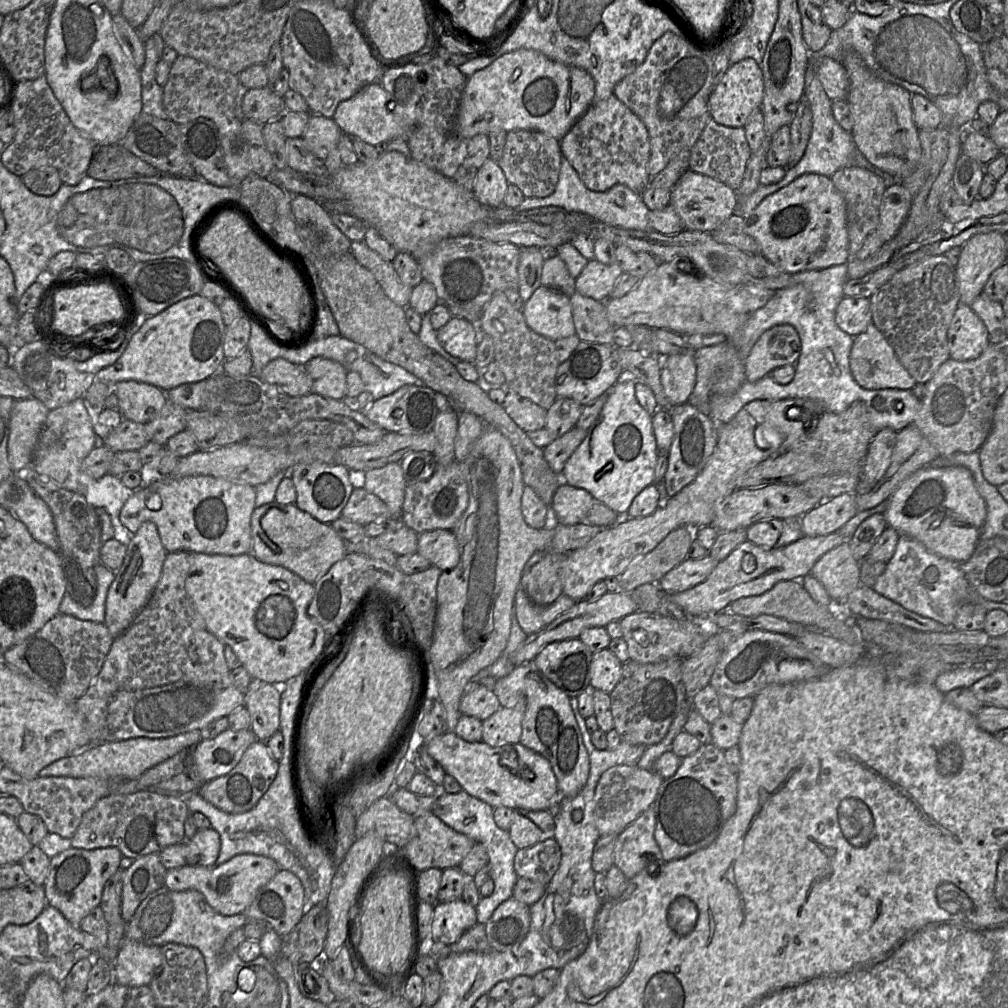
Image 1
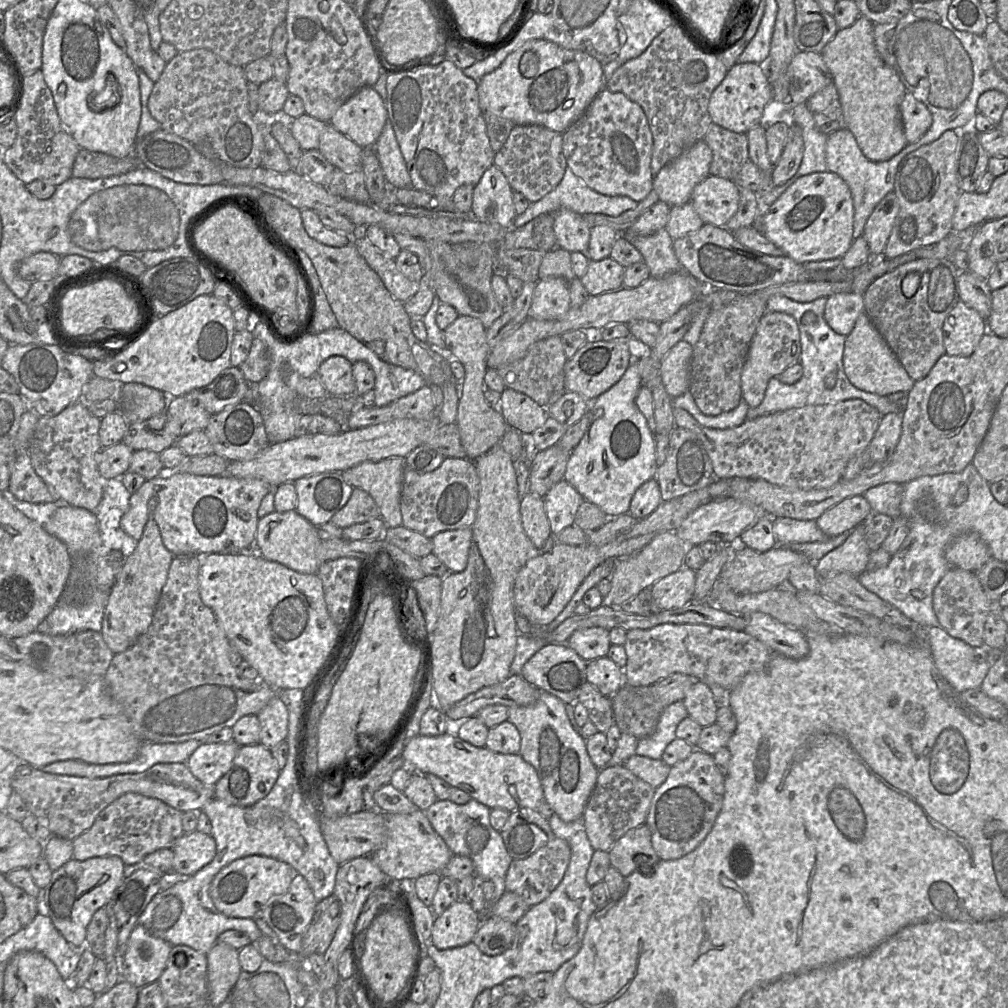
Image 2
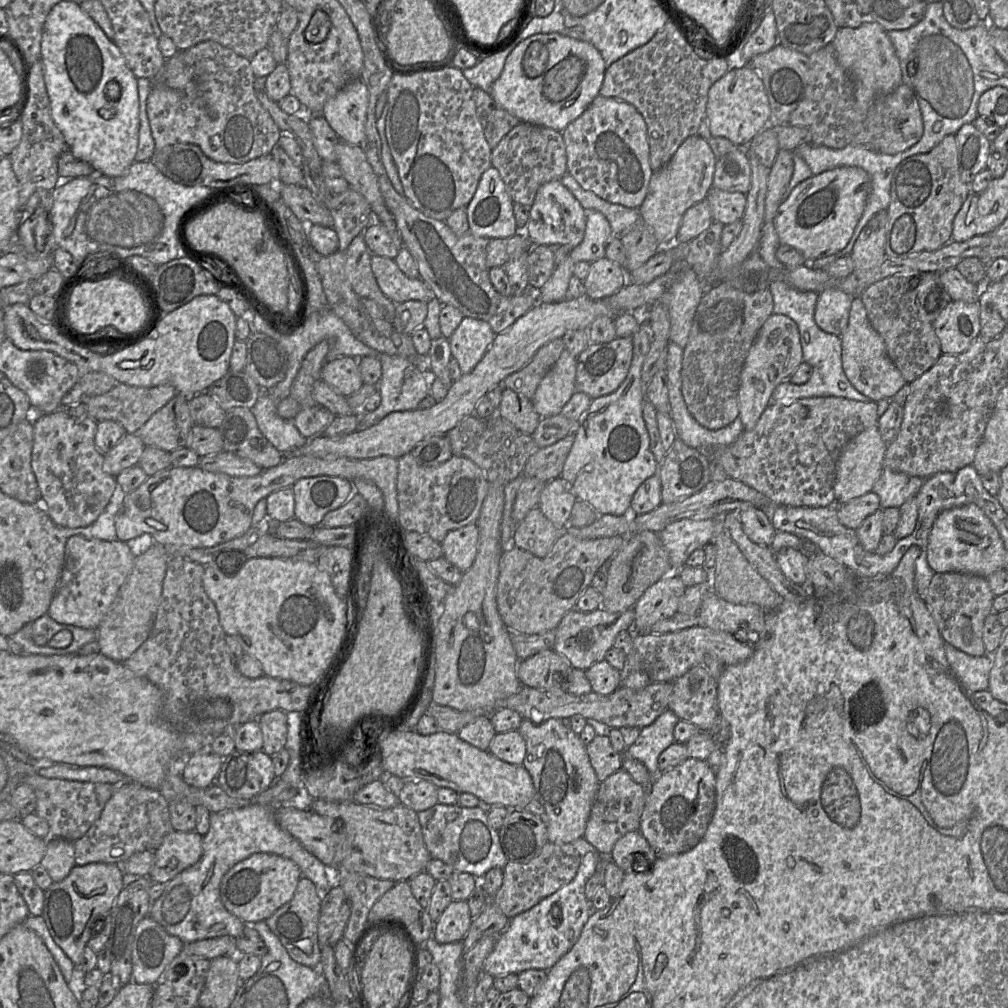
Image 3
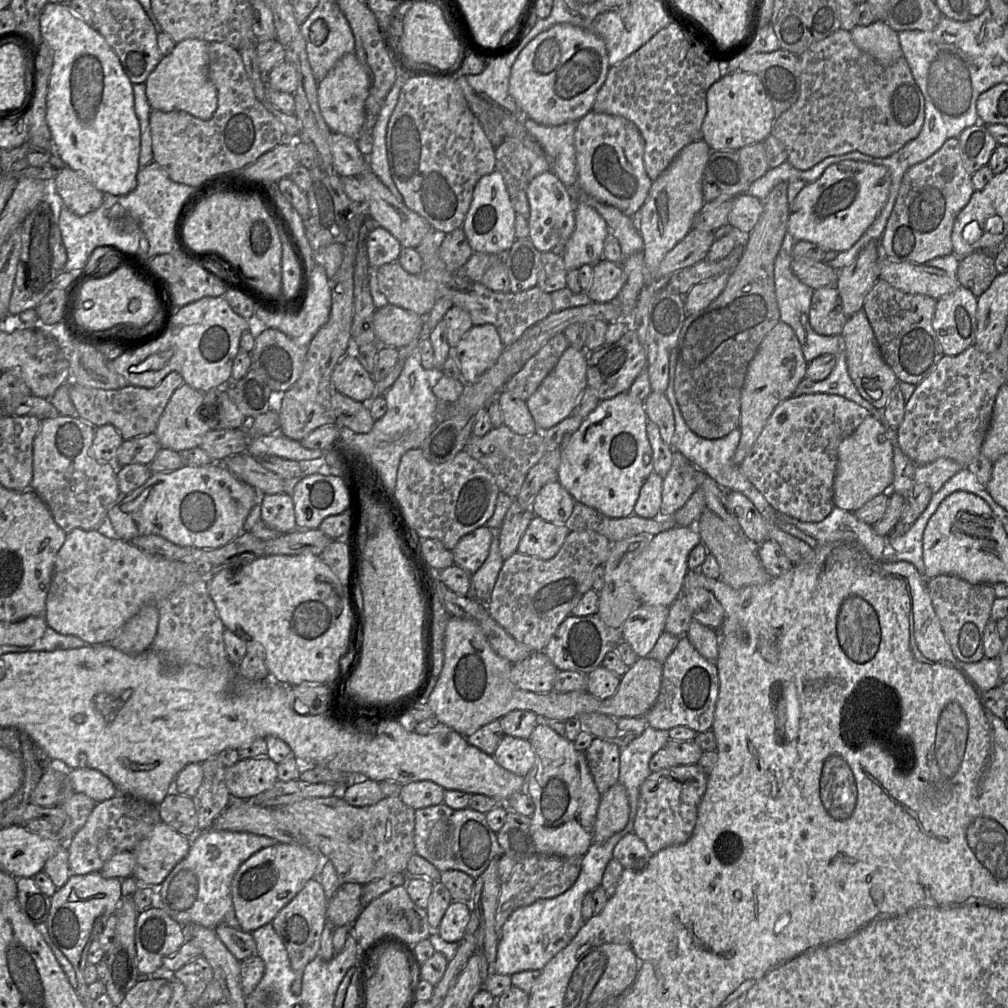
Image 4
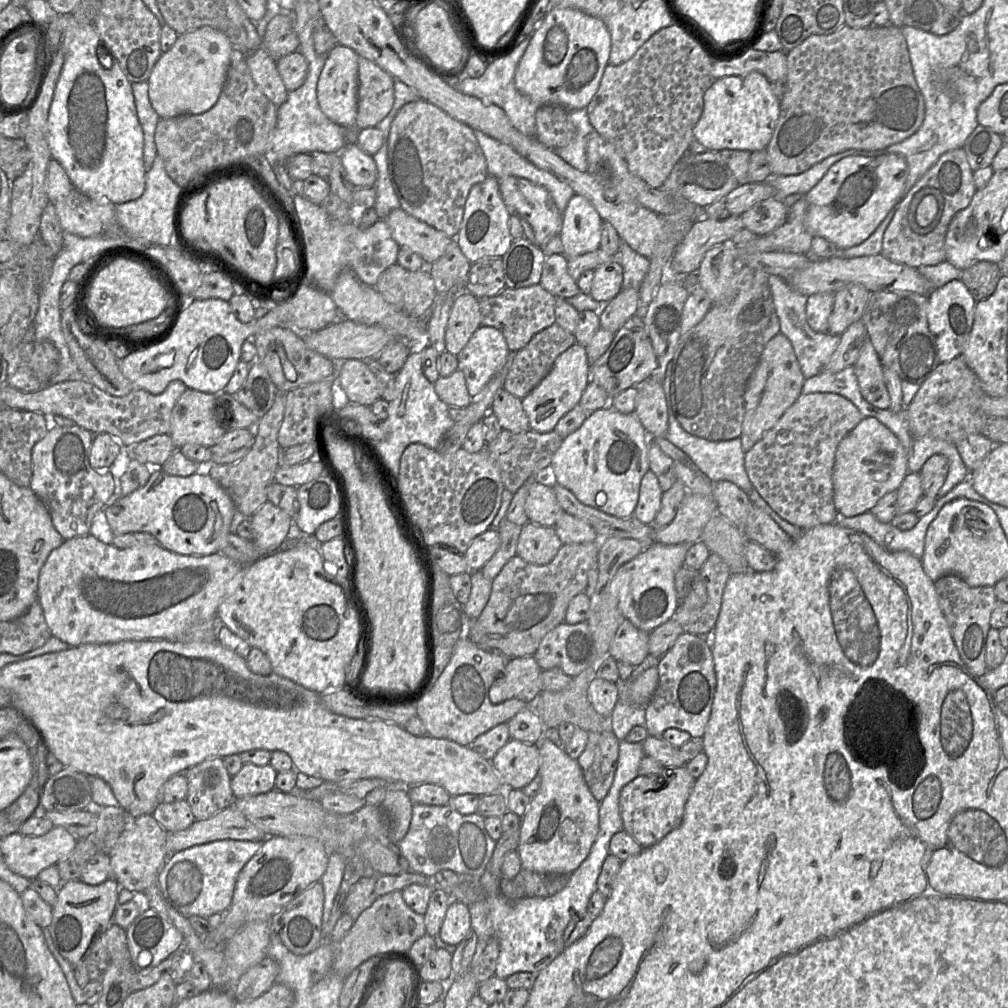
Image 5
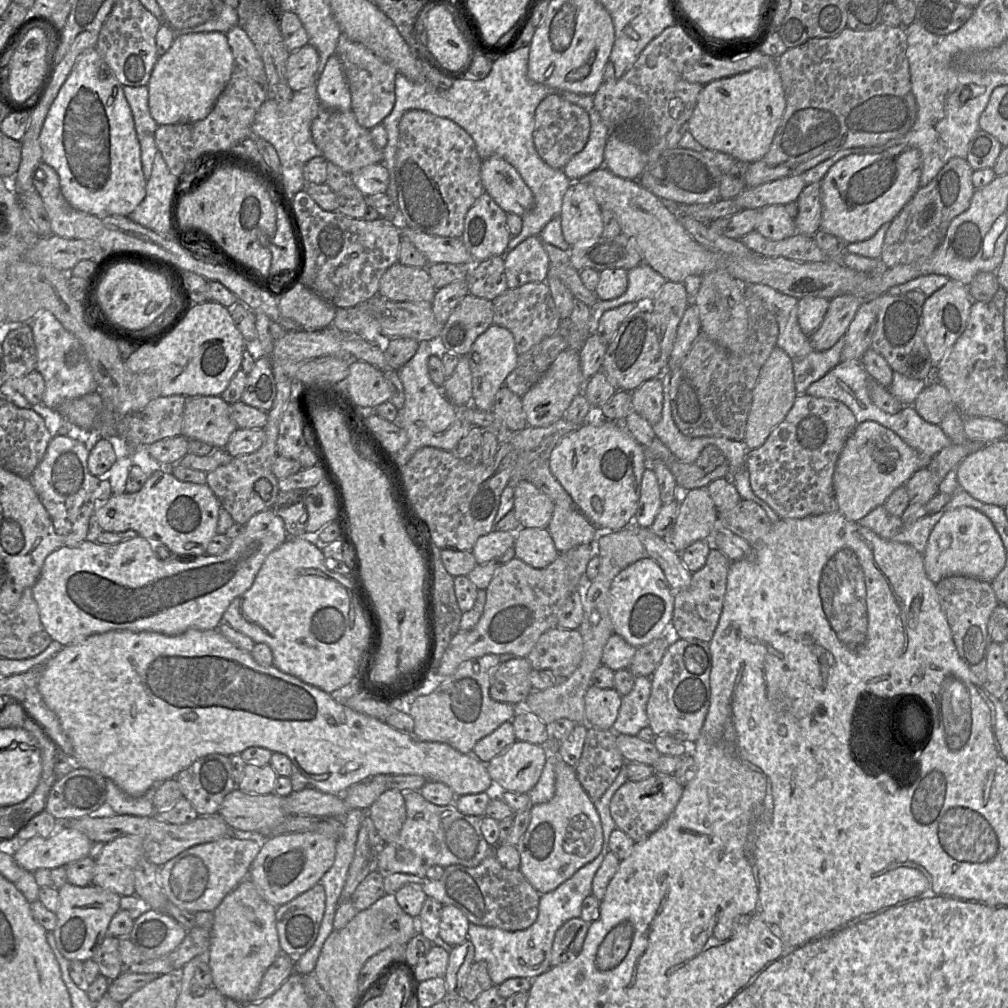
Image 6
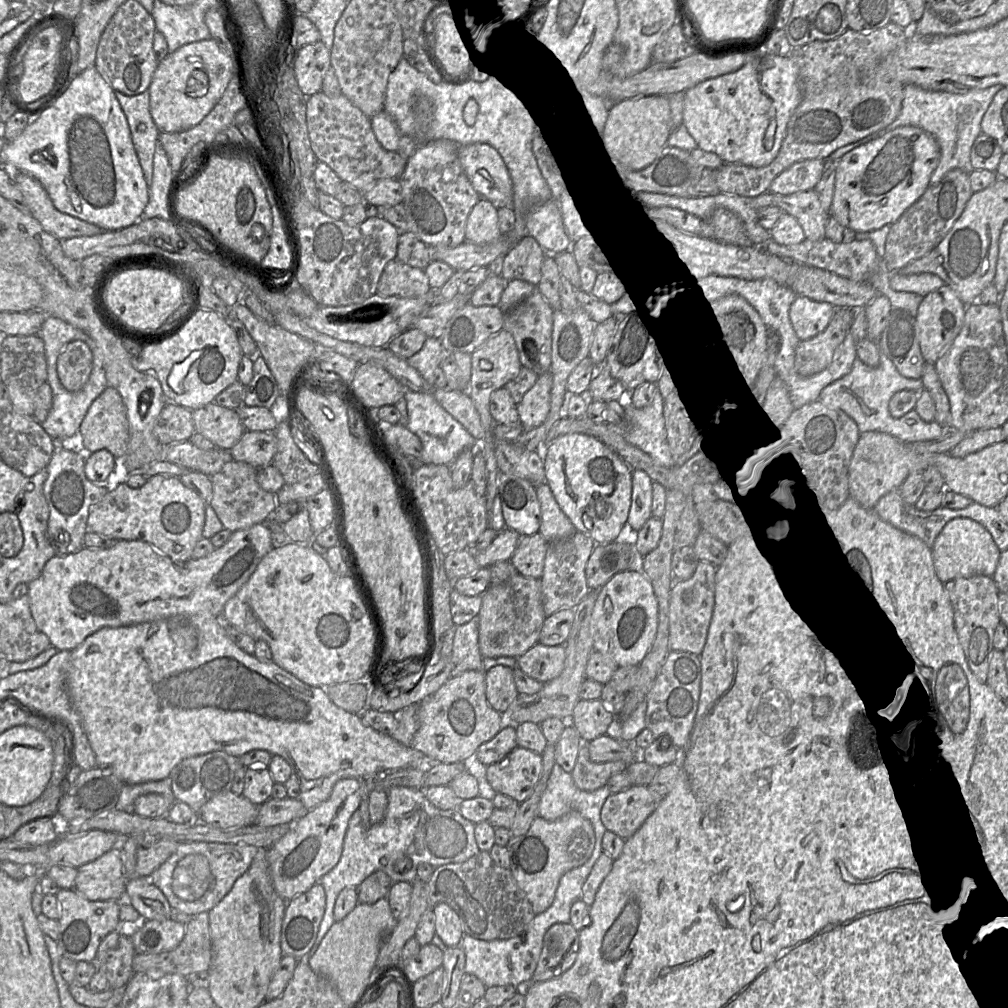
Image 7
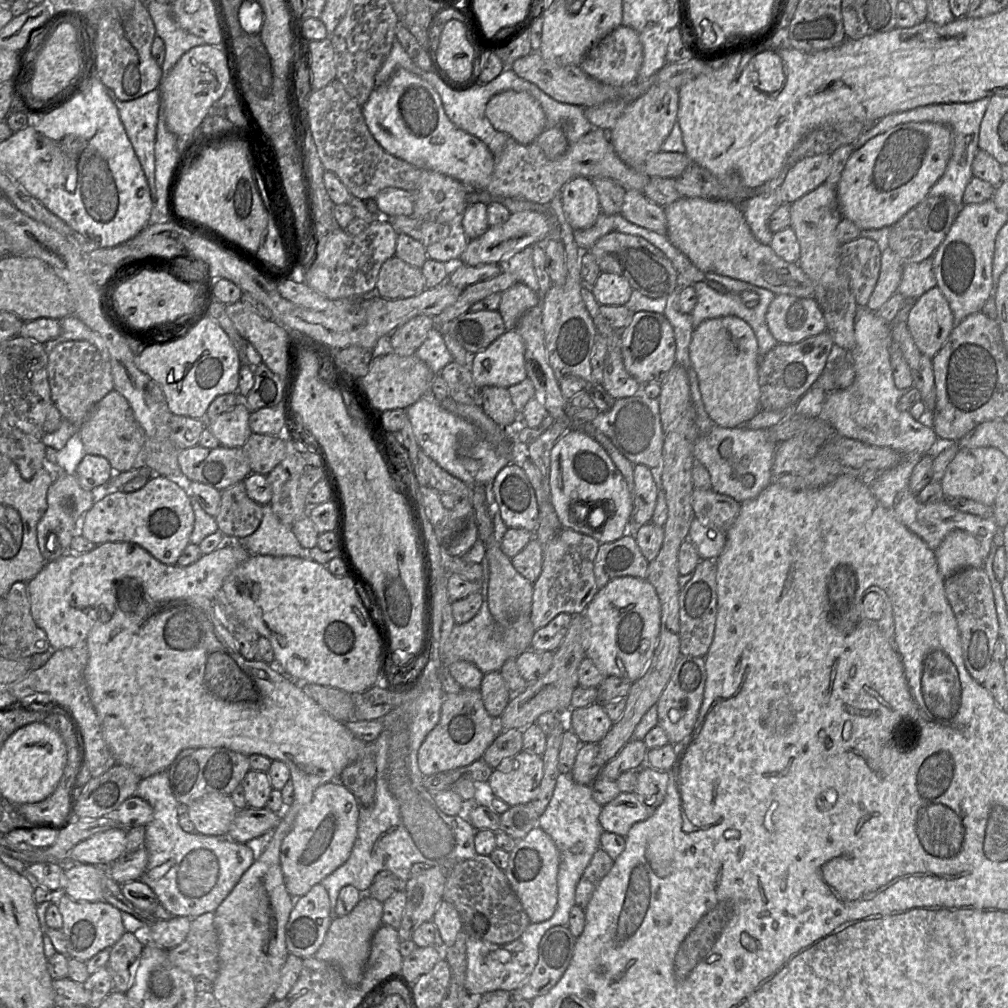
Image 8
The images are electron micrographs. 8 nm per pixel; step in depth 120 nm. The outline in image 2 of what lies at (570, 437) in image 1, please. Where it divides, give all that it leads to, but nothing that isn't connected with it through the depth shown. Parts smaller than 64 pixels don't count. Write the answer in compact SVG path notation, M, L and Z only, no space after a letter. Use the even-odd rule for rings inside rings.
M557 443L537 451L529 467L529 492L543 497L553 485L563 479L570 453Z

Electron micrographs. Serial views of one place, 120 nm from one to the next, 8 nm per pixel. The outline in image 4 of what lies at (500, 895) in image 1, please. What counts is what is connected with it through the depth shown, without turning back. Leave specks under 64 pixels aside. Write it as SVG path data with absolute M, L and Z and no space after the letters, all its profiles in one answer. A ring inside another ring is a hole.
M441 803L415 810L415 854L425 858L440 872L462 871L478 878L491 860L504 854L495 833L487 824L486 815L469 807L455 810Z

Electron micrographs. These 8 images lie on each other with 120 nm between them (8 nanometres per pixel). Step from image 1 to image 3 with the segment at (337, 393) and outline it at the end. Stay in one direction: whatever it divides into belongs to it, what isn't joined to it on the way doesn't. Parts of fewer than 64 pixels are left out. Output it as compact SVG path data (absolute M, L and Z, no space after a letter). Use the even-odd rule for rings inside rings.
M348 356L327 361L322 368L321 379L345 397L357 392L364 384L358 359Z

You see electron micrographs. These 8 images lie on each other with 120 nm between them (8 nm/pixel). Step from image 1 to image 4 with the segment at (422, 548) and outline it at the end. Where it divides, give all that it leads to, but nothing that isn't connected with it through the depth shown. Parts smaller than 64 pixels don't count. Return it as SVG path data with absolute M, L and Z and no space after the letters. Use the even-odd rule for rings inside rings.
M486 525L463 536L452 549L454 564L474 574L488 557L492 539L493 532Z

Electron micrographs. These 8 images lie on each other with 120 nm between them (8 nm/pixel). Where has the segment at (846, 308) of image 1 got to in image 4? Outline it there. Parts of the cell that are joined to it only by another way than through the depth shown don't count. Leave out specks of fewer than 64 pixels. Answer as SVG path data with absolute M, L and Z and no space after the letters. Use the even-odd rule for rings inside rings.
M834 285L814 290L809 322L812 329L822 336L839 336L848 319L842 312L839 294Z

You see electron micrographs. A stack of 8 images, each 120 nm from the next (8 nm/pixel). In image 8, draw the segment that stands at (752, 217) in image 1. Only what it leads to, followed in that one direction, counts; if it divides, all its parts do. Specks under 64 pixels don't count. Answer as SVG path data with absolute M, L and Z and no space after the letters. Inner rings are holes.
M933 122L899 124L870 139L852 152L836 186L838 205L843 218L853 222L860 230L891 227L928 196L930 189L944 174L951 152L950 128Z

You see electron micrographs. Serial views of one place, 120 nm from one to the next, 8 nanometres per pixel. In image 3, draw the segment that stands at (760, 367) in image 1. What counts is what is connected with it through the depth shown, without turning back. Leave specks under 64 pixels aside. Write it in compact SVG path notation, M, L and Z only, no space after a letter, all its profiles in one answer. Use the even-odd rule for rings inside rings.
M773 313L760 329L744 362L739 384L739 418L744 431L751 431L771 401L774 389L791 375L803 362L800 332L788 316Z

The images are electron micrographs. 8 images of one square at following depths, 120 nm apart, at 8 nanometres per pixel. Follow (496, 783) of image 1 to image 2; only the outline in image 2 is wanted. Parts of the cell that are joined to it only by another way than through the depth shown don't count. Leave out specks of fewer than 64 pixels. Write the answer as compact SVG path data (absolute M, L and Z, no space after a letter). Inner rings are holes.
M455 733L439 736L419 734L408 741L403 756L406 765L413 772L434 774L490 809L504 809L510 812L518 809L537 810L544 801L543 788L536 769L520 754L501 754L489 750L486 746L476 747Z

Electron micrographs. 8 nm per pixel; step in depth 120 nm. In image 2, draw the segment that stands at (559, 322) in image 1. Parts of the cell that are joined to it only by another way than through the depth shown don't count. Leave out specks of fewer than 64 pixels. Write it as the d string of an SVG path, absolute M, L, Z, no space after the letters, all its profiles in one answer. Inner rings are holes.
M546 277L535 283L529 317L537 320L556 320L571 307L569 282L560 277Z

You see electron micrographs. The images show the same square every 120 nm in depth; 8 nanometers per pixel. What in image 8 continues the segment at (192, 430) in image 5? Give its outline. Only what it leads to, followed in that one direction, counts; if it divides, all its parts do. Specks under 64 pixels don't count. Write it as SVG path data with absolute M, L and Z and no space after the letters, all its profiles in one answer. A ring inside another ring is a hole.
M243 403L223 412L215 419L206 420L206 428L226 448L242 447L252 431L249 427L251 412Z

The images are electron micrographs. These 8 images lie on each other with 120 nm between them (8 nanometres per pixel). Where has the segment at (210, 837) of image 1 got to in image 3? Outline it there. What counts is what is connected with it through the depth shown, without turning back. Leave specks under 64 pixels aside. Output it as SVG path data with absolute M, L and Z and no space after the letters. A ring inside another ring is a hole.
M172 830L154 850L154 864L148 877L152 882L167 883L184 869L194 865L203 853L202 838L195 830Z

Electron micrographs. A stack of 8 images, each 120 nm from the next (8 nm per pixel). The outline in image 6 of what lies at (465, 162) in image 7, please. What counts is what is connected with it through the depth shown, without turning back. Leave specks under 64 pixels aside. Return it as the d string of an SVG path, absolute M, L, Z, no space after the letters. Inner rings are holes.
M493 155L483 160L481 180L484 192L506 213L522 216L533 208L533 192L504 158Z

